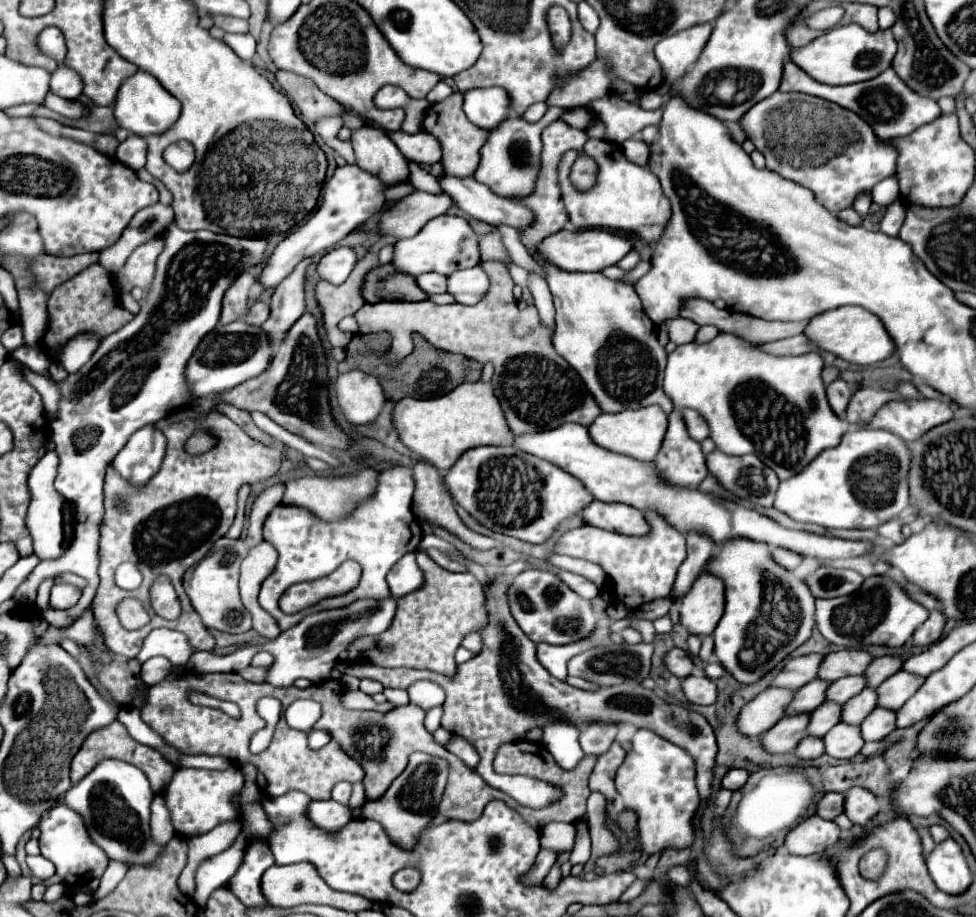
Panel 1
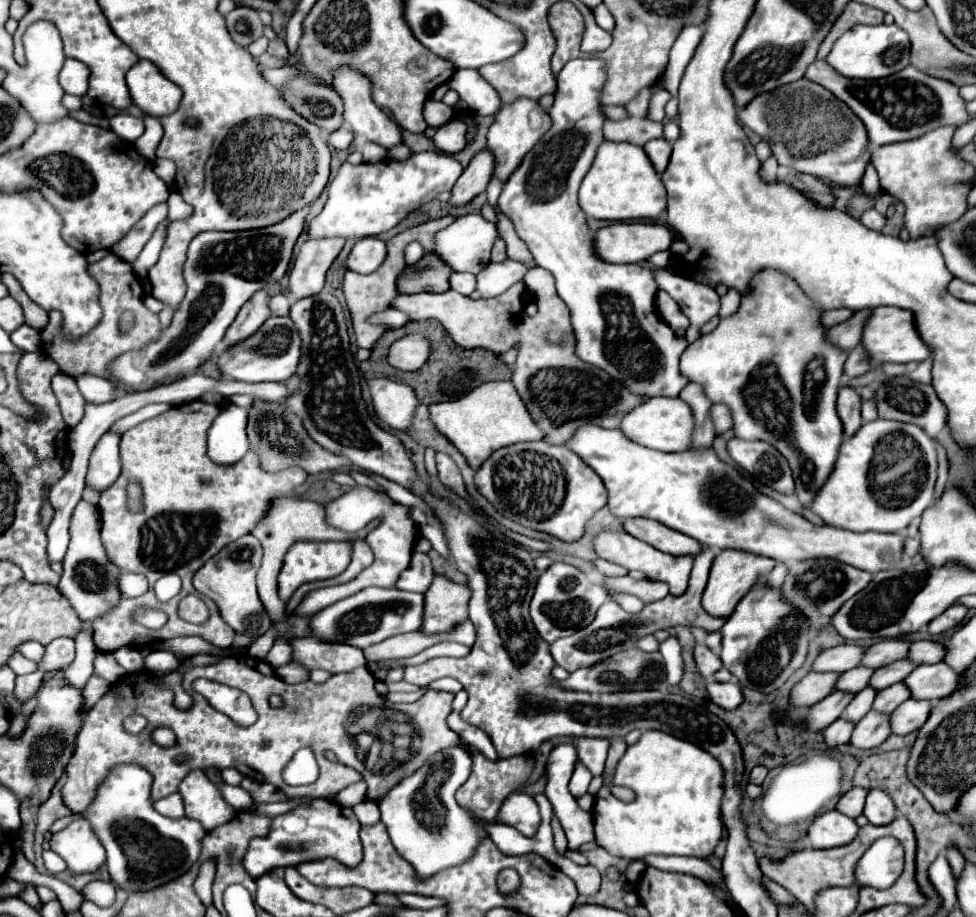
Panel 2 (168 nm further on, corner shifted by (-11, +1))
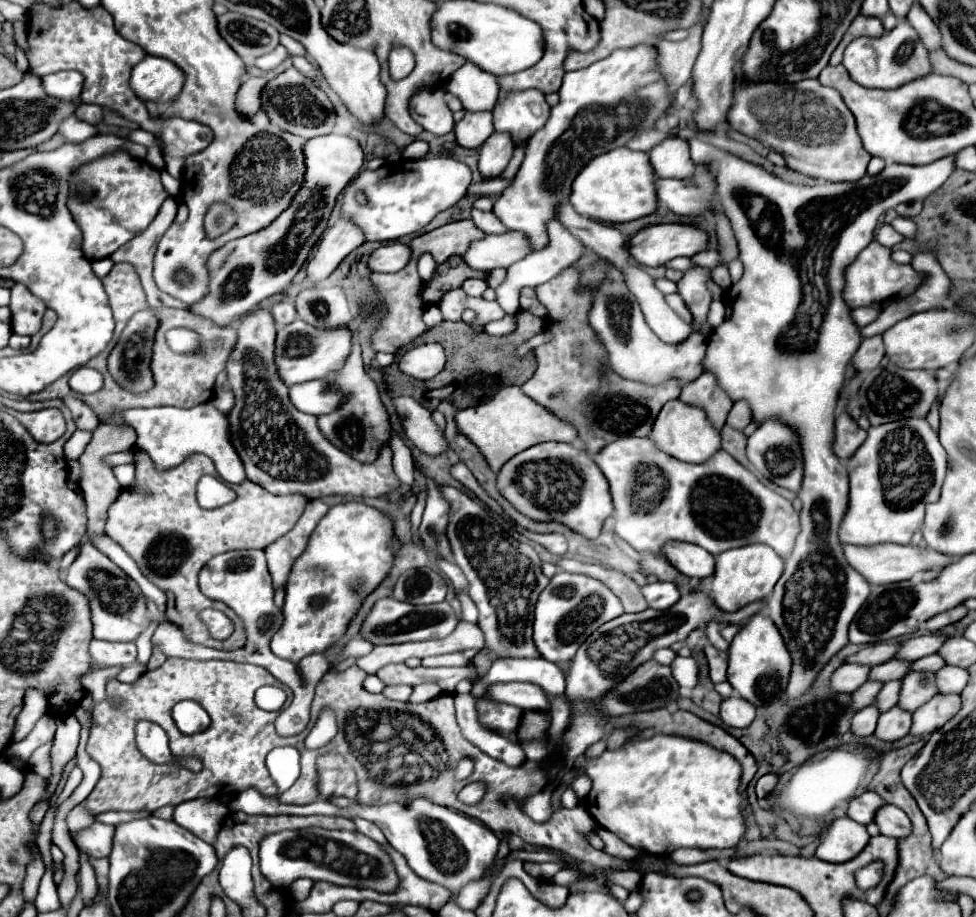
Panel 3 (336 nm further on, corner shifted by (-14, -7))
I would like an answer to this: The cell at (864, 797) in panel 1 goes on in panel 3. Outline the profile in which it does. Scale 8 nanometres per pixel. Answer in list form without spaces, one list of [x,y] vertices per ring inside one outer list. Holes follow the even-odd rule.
[[[883,806],[877,816],[875,816],[875,824],[879,826],[881,834],[883,836],[889,836],[889,838],[907,838],[911,834],[911,820],[905,816],[905,812],[897,806]]]

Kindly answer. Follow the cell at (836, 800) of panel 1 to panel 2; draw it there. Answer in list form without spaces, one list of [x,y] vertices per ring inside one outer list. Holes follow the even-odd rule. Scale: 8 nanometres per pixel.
[[[852,788],[848,790],[836,804],[836,810],[846,814],[848,818],[858,818],[864,810],[864,802],[866,802],[866,794],[868,790],[864,788]]]

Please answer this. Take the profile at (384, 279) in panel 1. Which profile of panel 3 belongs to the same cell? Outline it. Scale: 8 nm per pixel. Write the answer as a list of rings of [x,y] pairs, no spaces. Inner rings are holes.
[[[453,256],[447,262],[443,262],[441,266],[437,266],[435,278],[431,282],[427,282],[427,286],[423,290],[423,298],[435,302],[437,292],[449,292],[451,288],[459,288],[467,278],[487,278],[487,276],[489,276],[489,272],[473,270],[467,266],[467,262],[461,256]]]

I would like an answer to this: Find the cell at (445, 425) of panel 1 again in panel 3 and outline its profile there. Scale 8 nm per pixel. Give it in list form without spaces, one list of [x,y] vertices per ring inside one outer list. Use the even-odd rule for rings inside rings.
[[[505,386],[497,396],[493,396],[489,402],[465,408],[457,412],[455,416],[457,428],[483,452],[493,472],[499,472],[499,468],[511,460],[521,450],[527,450],[529,446],[541,444],[541,442],[571,442],[575,444],[579,440],[575,426],[567,424],[565,420],[559,420],[555,414],[547,412],[541,404],[535,404],[519,386]]]

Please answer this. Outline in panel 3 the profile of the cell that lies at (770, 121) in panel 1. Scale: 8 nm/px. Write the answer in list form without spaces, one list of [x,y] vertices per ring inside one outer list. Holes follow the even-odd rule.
[[[739,78],[727,122],[733,130],[783,154],[789,168],[829,182],[851,182],[863,178],[871,160],[871,154],[863,148],[857,134],[855,118],[845,106],[841,94],[835,88],[823,86],[819,80],[801,80],[783,86]]]

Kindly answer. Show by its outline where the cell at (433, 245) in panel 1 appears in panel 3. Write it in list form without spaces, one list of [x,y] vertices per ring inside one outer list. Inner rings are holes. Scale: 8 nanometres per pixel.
[[[505,232],[505,234],[487,234],[483,240],[471,242],[471,248],[463,256],[465,262],[475,270],[495,270],[509,268],[511,264],[523,260],[531,254],[531,242],[523,232]]]

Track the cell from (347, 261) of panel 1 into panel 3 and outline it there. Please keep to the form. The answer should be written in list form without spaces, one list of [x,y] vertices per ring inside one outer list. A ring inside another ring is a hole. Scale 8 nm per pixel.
[[[403,242],[387,244],[377,248],[369,258],[369,268],[373,272],[399,272],[411,260],[411,248]]]

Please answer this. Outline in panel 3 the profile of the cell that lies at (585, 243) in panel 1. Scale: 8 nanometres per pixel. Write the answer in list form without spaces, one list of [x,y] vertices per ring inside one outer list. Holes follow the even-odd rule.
[[[657,224],[635,234],[627,248],[639,264],[663,266],[673,258],[693,258],[707,250],[709,234],[693,224]]]

